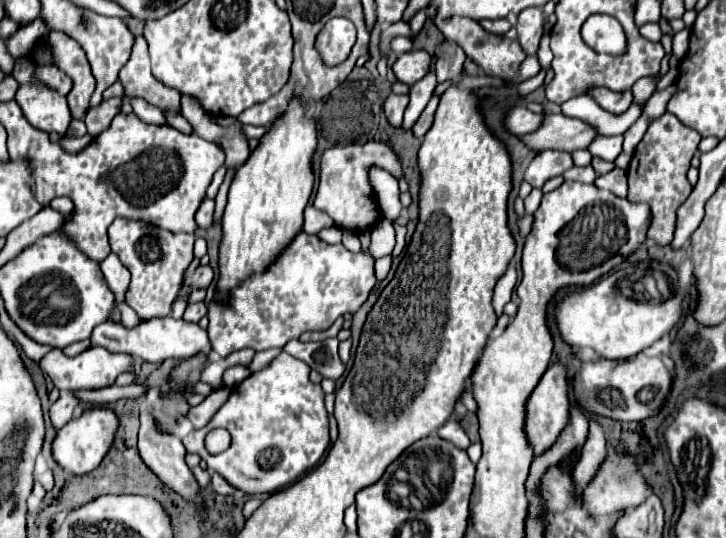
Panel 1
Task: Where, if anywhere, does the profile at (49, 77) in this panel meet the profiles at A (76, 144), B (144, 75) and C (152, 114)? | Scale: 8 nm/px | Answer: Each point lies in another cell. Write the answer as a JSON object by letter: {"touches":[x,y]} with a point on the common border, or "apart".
{"A":"apart","B":"apart","C":"apart"}

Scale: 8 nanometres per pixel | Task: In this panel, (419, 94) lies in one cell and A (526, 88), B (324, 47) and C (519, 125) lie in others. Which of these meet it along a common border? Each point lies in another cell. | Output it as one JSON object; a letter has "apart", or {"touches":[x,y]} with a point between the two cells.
{"A":"apart","B":"apart","C":"apart"}

